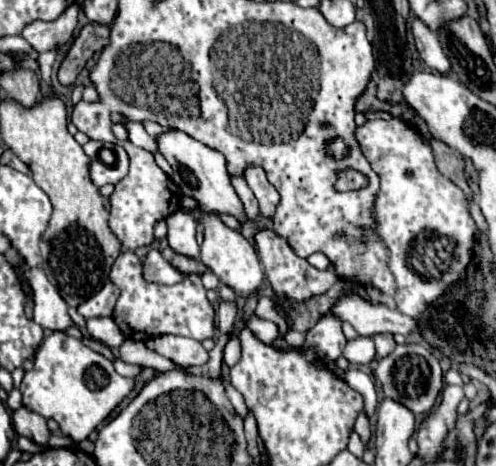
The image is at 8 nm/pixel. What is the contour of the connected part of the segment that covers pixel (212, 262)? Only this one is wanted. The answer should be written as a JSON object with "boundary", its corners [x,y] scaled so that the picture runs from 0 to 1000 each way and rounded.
{"boundary":[[[369,421],[365,451],[381,455],[409,485],[413,515],[405,524],[405,562],[425,584],[433,584],[446,597],[450,609],[458,609],[462,618],[470,618],[482,635],[510,631],[526,614],[526,605],[530,605],[530,575],[526,575],[526,562],[522,562],[518,545],[514,545],[514,532],[498,519],[498,511],[490,502],[482,502],[478,494],[458,489],[450,481],[450,472],[442,472],[438,455],[405,446],[405,438],[397,429],[385,429],[381,421]]]}

